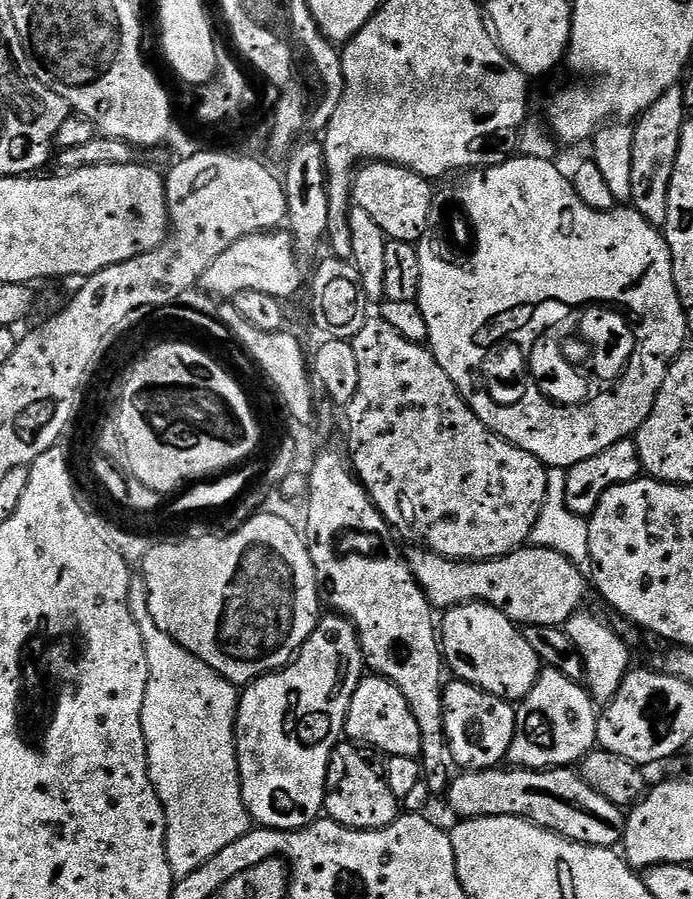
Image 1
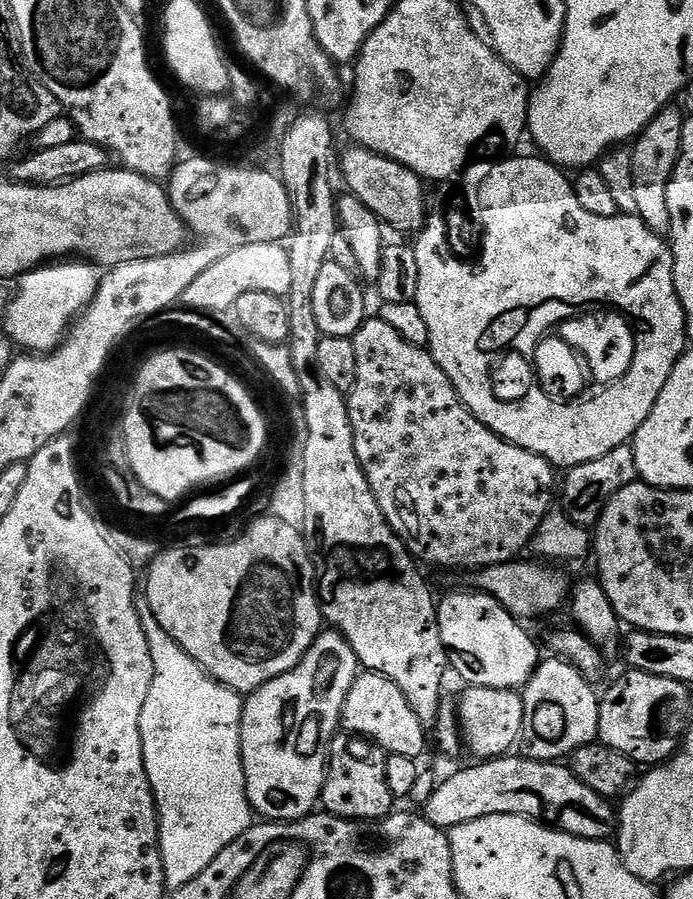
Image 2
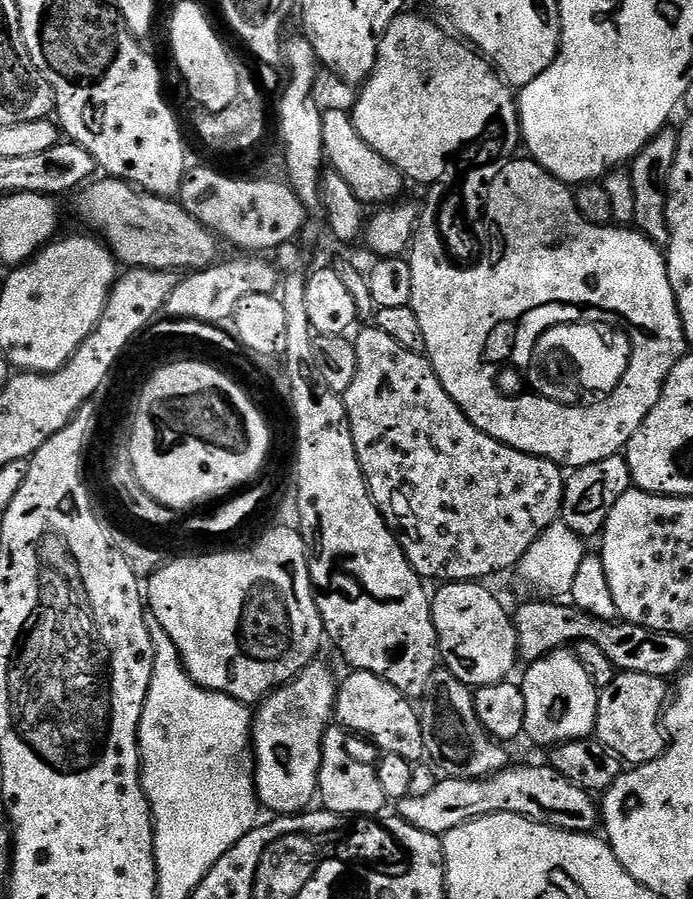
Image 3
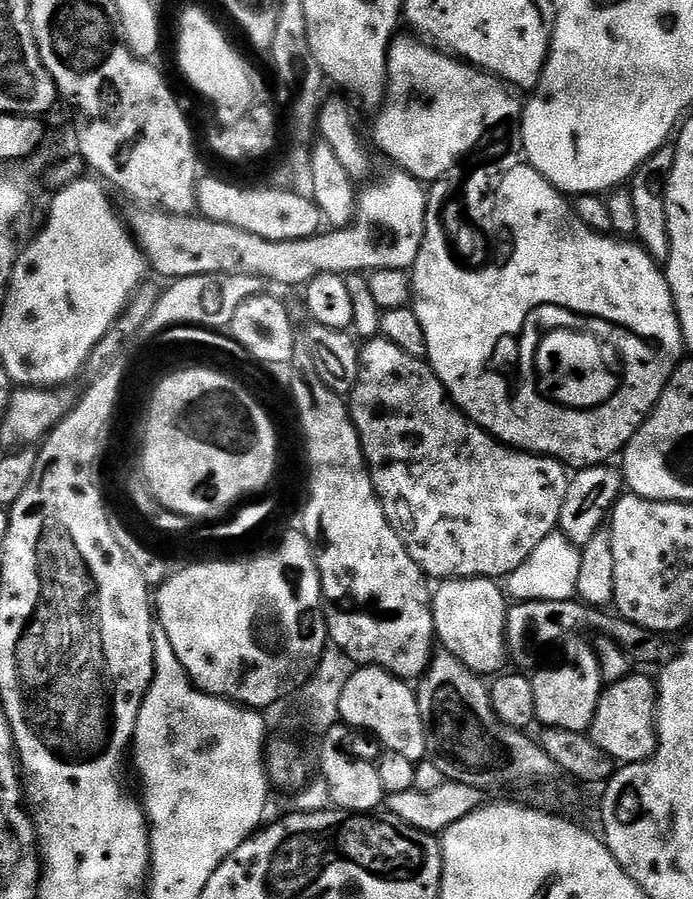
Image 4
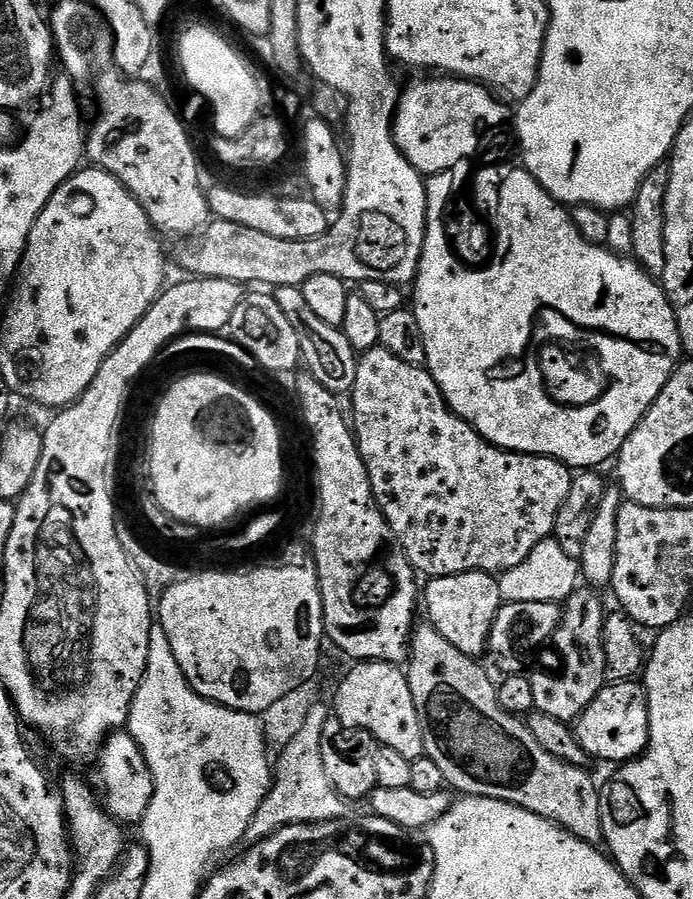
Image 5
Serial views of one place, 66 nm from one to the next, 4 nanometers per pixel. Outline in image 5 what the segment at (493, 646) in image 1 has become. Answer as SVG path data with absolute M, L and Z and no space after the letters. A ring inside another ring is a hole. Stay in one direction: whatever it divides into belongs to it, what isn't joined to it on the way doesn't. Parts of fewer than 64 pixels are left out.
M467 572L457 576L438 576L427 583L428 589L422 592L423 607L424 604L428 607L427 623L433 624L438 634L442 634L450 646L462 650L462 654L473 658L483 657L494 618L502 603L497 577L486 572Z

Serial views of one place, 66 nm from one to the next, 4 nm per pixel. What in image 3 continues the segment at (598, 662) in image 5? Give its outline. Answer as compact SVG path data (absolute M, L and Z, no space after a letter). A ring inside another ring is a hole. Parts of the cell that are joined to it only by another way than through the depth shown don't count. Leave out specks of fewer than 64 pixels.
M575 651L550 652L540 660L531 661L527 668L528 673L522 679L526 698L523 735L547 746L589 739L596 731L600 698L596 683L586 674L586 666L582 666Z

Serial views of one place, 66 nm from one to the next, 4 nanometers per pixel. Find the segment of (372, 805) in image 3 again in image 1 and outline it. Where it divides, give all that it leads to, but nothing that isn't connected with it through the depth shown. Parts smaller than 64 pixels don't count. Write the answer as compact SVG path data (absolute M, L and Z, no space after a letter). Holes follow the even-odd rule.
M352 742L336 745L328 763L328 781L324 787L324 812L327 819L347 828L374 830L385 828L401 815L402 804L390 794L390 786L384 781L384 773L363 756L361 749Z

